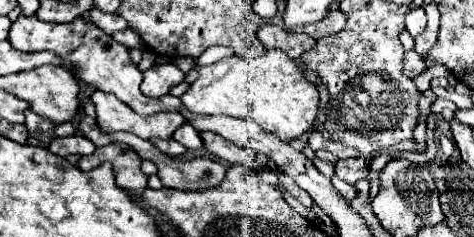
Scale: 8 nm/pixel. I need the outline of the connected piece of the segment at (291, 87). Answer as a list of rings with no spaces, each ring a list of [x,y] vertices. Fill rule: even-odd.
[[[269,49],[257,59],[241,59],[233,55],[213,65],[197,65],[191,61],[191,67],[187,69],[199,73],[197,81],[181,97],[185,107],[193,113],[253,119],[261,129],[277,135],[285,143],[309,133],[315,123],[319,105],[317,85],[307,81],[303,69],[279,49]]]

